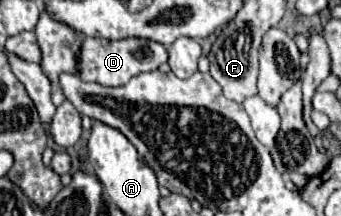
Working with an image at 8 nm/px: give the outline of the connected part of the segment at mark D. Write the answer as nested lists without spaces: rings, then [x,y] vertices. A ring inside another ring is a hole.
[[[85,37],[77,53],[77,73],[83,81],[93,81],[105,87],[121,87],[139,73],[159,69],[159,65],[163,65],[165,61],[167,61],[167,49],[157,41],[149,41],[141,37],[127,37],[117,41]]]

